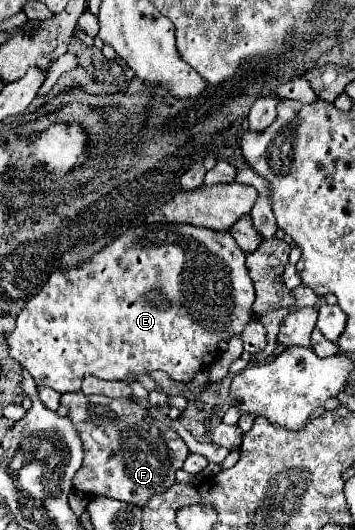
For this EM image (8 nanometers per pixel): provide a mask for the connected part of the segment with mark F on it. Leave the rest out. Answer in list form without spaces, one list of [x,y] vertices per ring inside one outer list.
[[[64,393],[62,405],[70,407],[70,421],[78,427],[84,443],[84,463],[74,475],[74,487],[86,495],[106,495],[134,505],[146,505],[150,497],[164,493],[176,483],[174,473],[190,455],[174,427],[154,419],[134,399],[112,399],[106,395]]]

